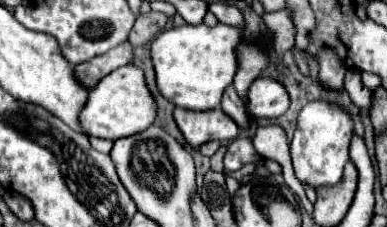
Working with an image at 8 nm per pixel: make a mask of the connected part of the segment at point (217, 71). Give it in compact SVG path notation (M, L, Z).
M220 23L218 27L206 25L182 25L162 31L156 41L152 41L150 55L156 71L156 85L160 95L176 107L190 111L216 109L226 85L232 83L236 73L236 53L234 47L240 43L242 35L238 29Z

